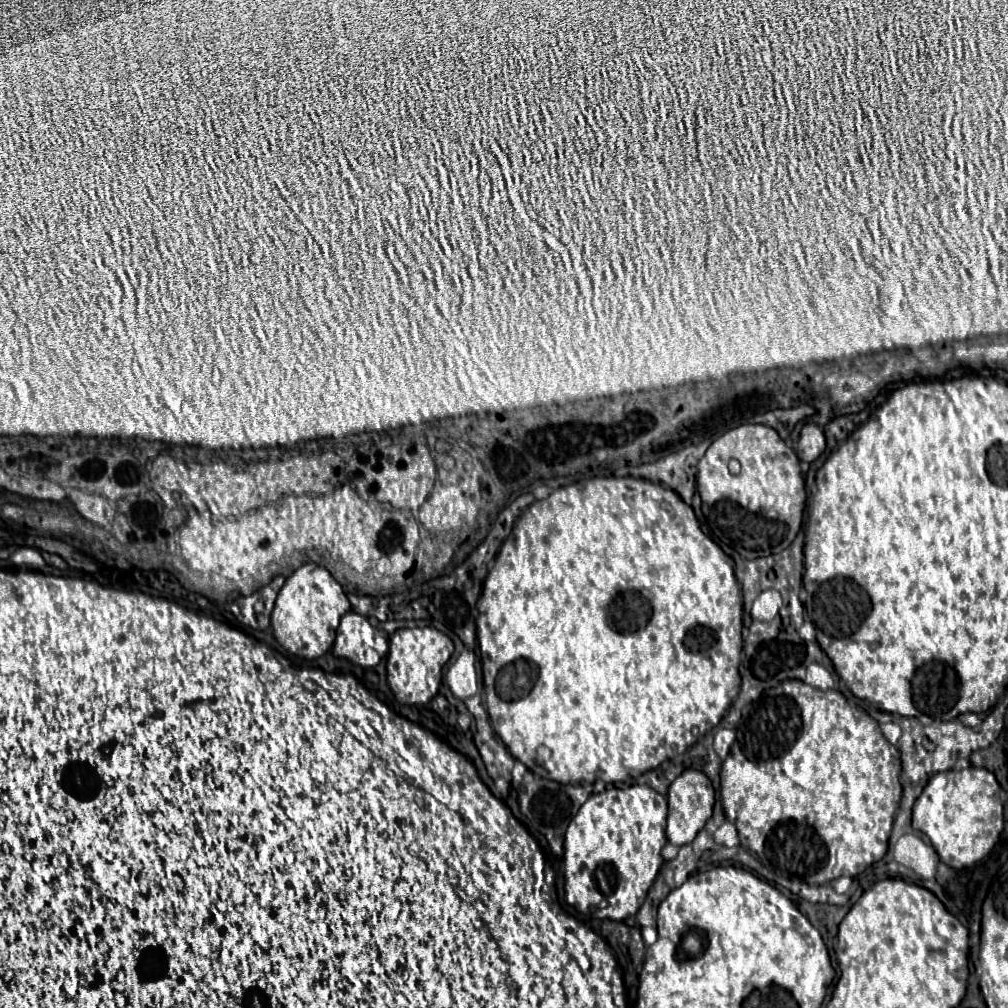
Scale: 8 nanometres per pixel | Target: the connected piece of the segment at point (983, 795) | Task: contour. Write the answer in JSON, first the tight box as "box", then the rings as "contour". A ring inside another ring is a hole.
{"box":[912,767,1004,869],"contour":[[[968,767],[962,771],[934,773],[914,803],[912,827],[926,833],[942,863],[964,869],[984,859],[1004,831],[1000,783],[986,769]]]}

